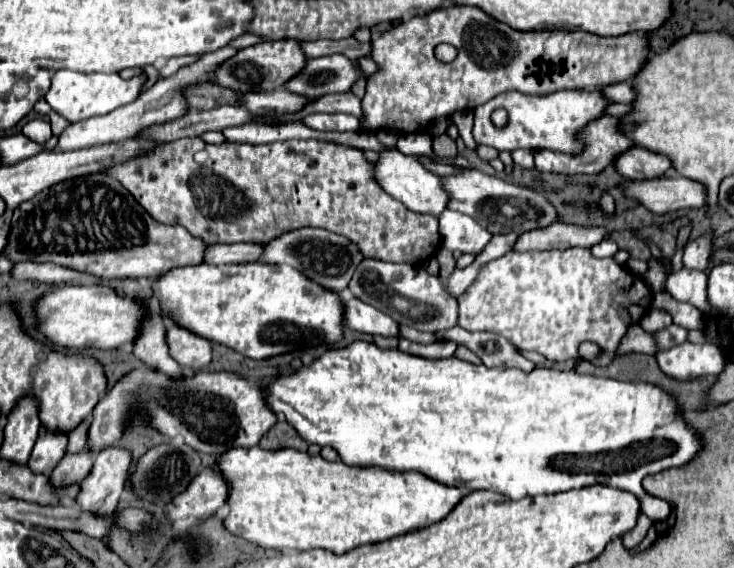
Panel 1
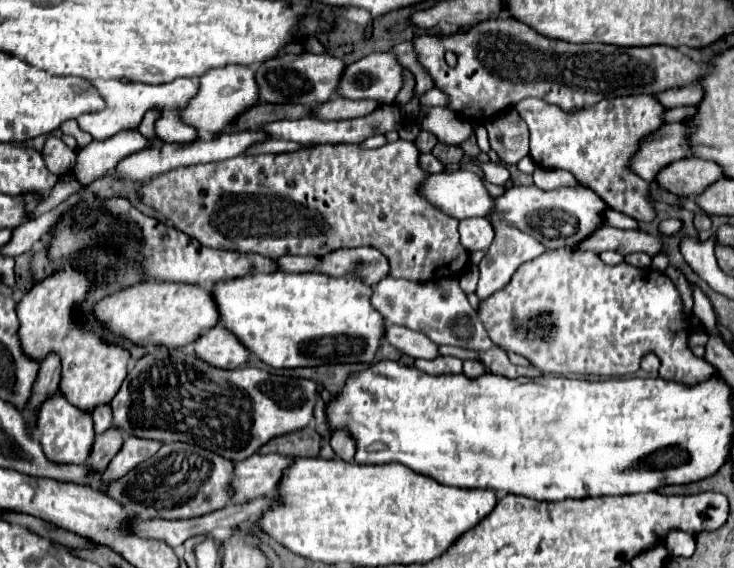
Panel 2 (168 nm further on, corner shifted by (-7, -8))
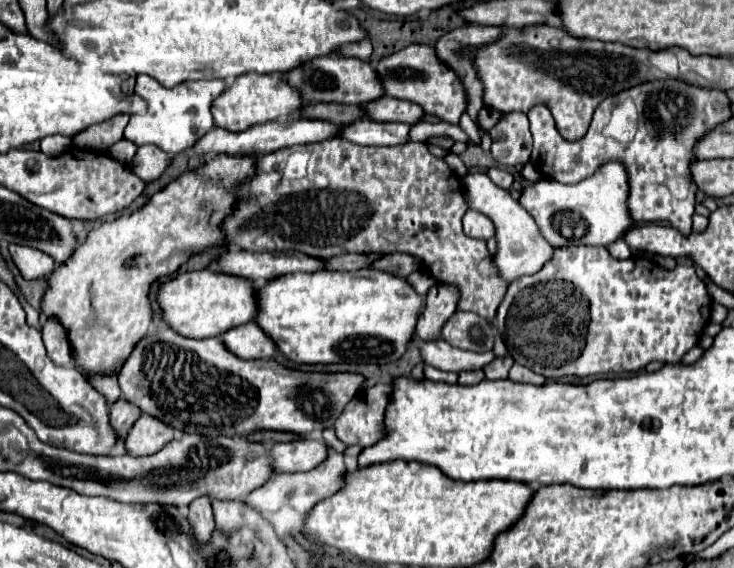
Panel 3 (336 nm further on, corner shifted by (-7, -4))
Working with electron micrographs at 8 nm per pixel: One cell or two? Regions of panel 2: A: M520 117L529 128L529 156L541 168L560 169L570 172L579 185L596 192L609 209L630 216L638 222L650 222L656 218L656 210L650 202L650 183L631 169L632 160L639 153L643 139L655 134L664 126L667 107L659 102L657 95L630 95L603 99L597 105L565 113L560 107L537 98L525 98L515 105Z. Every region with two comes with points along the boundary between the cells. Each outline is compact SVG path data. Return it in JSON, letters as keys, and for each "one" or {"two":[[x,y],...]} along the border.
{"A":"one"}

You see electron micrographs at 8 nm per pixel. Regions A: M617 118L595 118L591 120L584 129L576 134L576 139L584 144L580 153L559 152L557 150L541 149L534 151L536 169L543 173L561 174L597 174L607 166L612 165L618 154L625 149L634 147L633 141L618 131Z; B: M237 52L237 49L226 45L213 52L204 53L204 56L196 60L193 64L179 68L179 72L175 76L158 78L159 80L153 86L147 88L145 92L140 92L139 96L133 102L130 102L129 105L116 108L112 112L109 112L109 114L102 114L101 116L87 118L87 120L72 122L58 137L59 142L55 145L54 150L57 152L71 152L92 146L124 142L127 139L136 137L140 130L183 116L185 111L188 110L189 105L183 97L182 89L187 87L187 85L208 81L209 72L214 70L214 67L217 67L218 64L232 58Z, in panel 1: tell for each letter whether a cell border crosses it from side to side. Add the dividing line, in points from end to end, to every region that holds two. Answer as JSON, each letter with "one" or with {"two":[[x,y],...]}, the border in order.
{"A":"one","B":"one"}

